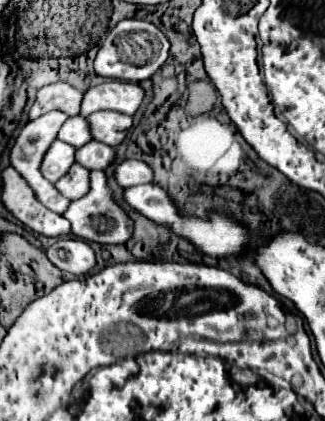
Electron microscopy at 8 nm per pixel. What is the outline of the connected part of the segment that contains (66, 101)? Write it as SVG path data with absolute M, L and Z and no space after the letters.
M53 83L47 85L43 89L39 89L37 99L29 111L29 119L41 117L47 111L59 109L63 113L67 113L69 117L79 115L79 105L83 101L83 93L75 87L71 87L69 83Z

